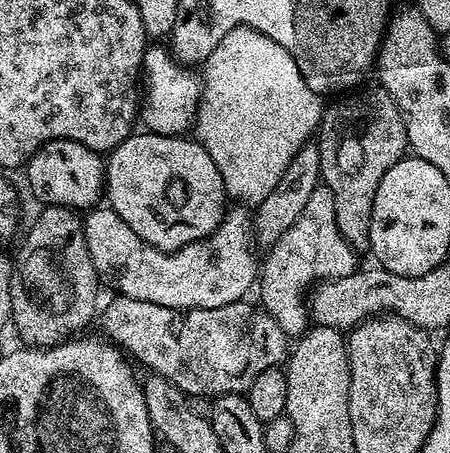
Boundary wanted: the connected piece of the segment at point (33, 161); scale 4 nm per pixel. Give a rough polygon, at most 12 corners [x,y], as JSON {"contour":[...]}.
{"contour":[[58,138],[27,161],[39,204],[76,212],[105,194],[100,151]]}

